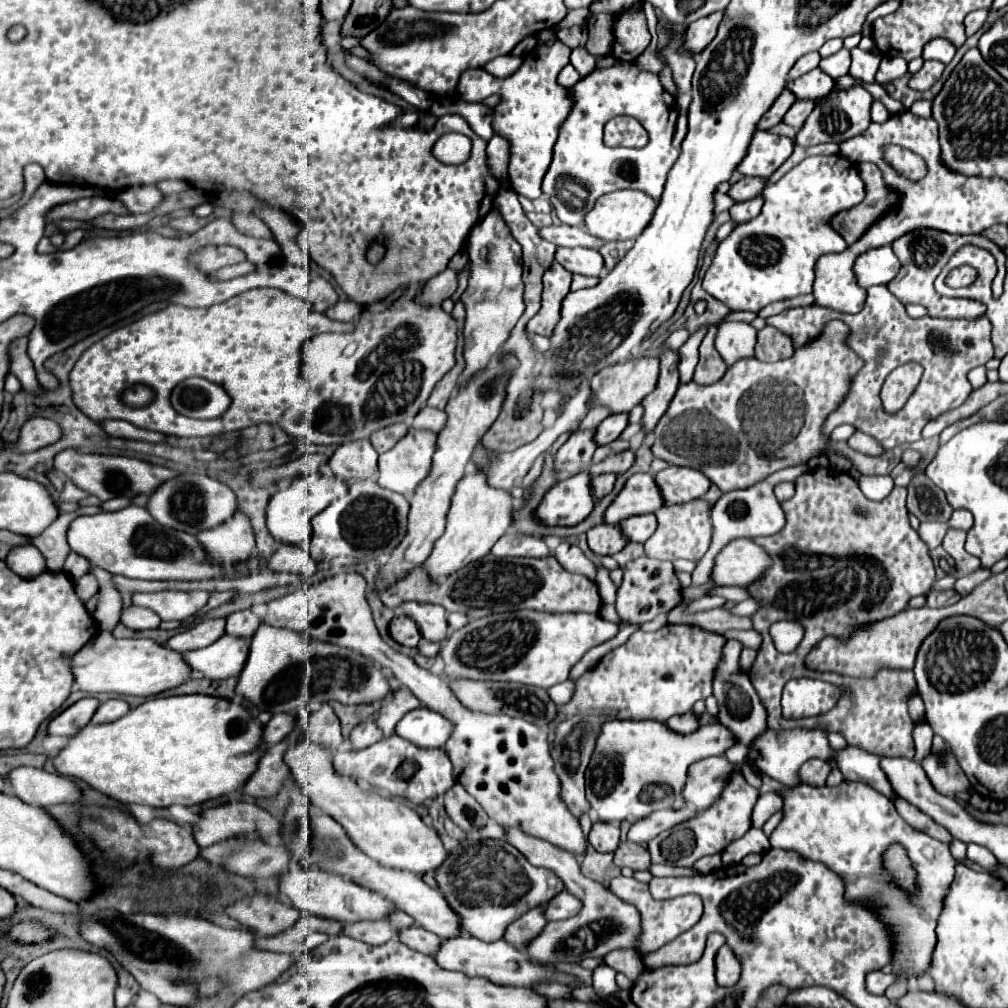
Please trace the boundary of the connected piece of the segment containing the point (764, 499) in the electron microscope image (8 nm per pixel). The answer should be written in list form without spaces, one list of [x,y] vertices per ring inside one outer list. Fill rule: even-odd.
[[[806,464],[785,468],[773,473],[773,476],[767,477],[767,480],[745,488],[745,490],[735,490],[729,494],[723,494],[713,510],[711,510],[711,520],[713,520],[713,542],[707,550],[707,554],[701,558],[701,562],[697,564],[695,572],[693,572],[693,586],[705,584],[711,580],[711,572],[713,572],[713,562],[715,556],[719,554],[719,550],[723,550],[729,542],[737,540],[737,538],[757,538],[757,536],[771,536],[777,534],[783,526],[785,526],[785,514],[781,510],[779,500],[773,494],[773,486],[782,482],[794,482],[797,477],[808,470]]]

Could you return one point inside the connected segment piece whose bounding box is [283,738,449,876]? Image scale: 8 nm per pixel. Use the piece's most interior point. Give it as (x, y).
(390, 832)

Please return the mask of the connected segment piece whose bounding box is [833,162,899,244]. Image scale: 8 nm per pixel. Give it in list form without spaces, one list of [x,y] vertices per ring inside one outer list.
[[[865,162],[859,166],[859,172],[867,190],[865,200],[853,210],[833,216],[833,228],[847,240],[847,244],[857,242],[857,238],[861,238],[861,234],[865,234],[873,222],[889,214],[899,204],[899,194],[885,186],[883,174],[875,164]]]

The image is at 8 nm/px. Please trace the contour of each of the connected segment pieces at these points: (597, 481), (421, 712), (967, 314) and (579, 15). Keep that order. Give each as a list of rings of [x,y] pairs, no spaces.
[[[599,474],[593,478],[593,494],[597,500],[601,500],[605,494],[609,494],[613,490],[613,484],[617,480],[619,474]]]
[[[415,708],[397,722],[395,732],[415,746],[441,748],[449,740],[453,724],[429,708]]]
[[[915,230],[911,234],[901,236],[899,240],[893,242],[893,250],[897,254],[897,258],[901,260],[901,270],[897,274],[897,278],[893,282],[887,284],[889,290],[893,290],[893,294],[903,302],[903,304],[921,304],[927,308],[929,316],[937,316],[937,318],[979,318],[985,314],[985,304],[977,302],[977,300],[941,300],[941,296],[935,292],[933,282],[939,276],[941,268],[949,262],[949,258],[965,244],[973,244],[979,248],[989,250],[999,266],[999,288],[1003,288],[1003,278],[1005,278],[1005,260],[1007,256],[1001,254],[999,246],[995,246],[991,240],[973,234],[973,236],[953,236],[947,232],[939,232],[939,230]]]
[[[588,8],[569,10],[567,16],[563,18],[563,22],[559,24],[559,28],[570,28],[573,25],[581,25],[588,20],[590,15]]]

